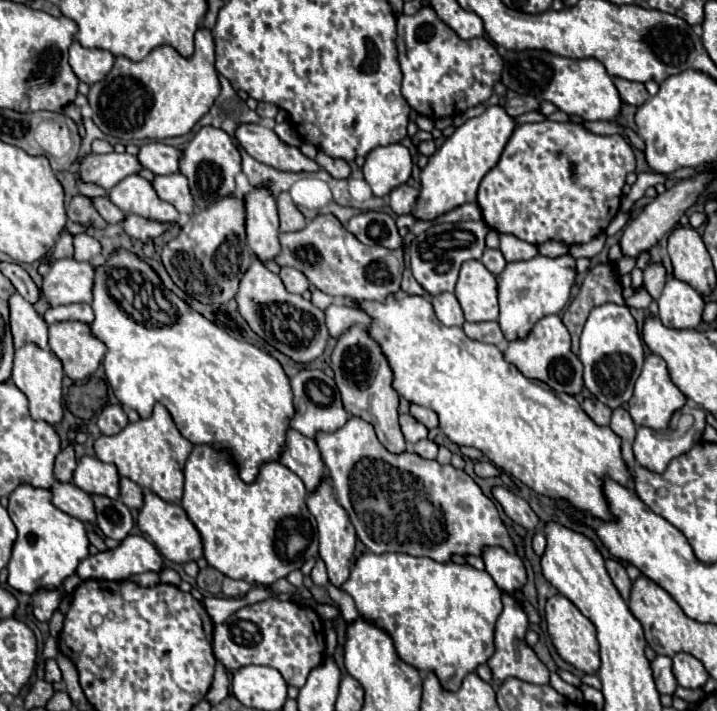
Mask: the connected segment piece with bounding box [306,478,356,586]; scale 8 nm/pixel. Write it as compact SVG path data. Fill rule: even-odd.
M322 478L322 482L316 486L314 492L308 494L306 498L308 510L310 514L316 518L318 522L318 538L320 538L320 558L324 560L326 568L328 568L328 580L334 586L340 586L342 582L348 580L350 576L350 566L352 566L352 558L354 558L354 544L356 544L356 532L354 526L346 514L346 510L342 510L342 506L338 506L338 500L334 498L334 488L328 482L328 478Z

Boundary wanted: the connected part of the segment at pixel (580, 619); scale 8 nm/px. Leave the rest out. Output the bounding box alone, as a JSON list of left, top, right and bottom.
[546,594,600,674]

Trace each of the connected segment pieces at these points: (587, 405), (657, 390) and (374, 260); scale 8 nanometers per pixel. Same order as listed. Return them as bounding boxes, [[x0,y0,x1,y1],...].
[[582,398,612,426],[630,354,686,430],[274,214,404,302]]

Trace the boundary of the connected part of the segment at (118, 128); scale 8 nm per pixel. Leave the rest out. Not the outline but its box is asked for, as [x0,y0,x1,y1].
[88,28,220,142]

